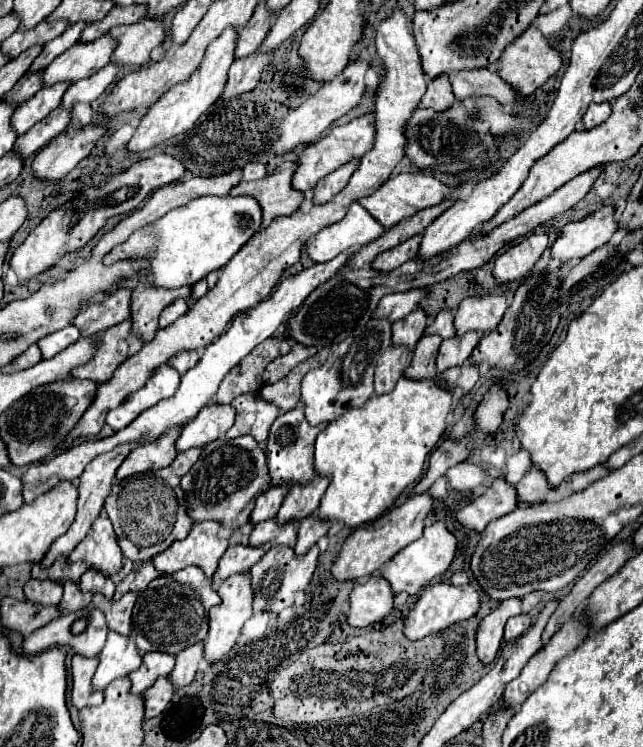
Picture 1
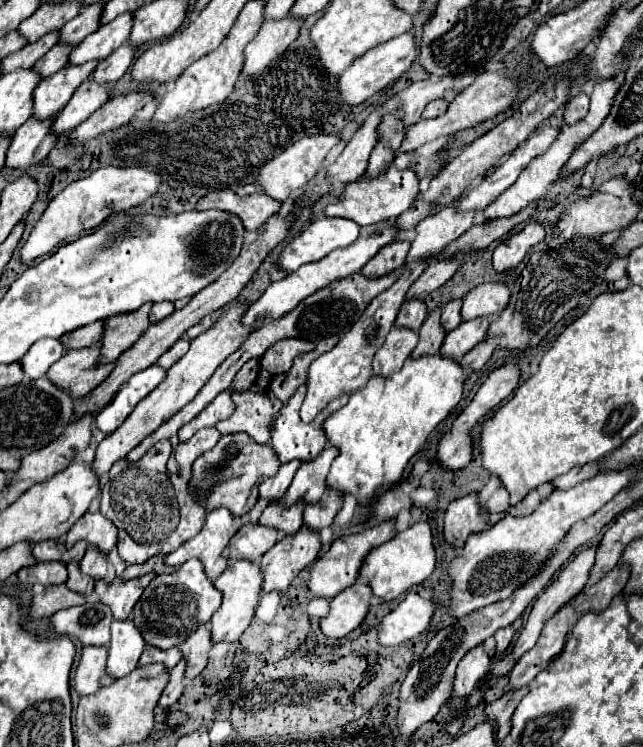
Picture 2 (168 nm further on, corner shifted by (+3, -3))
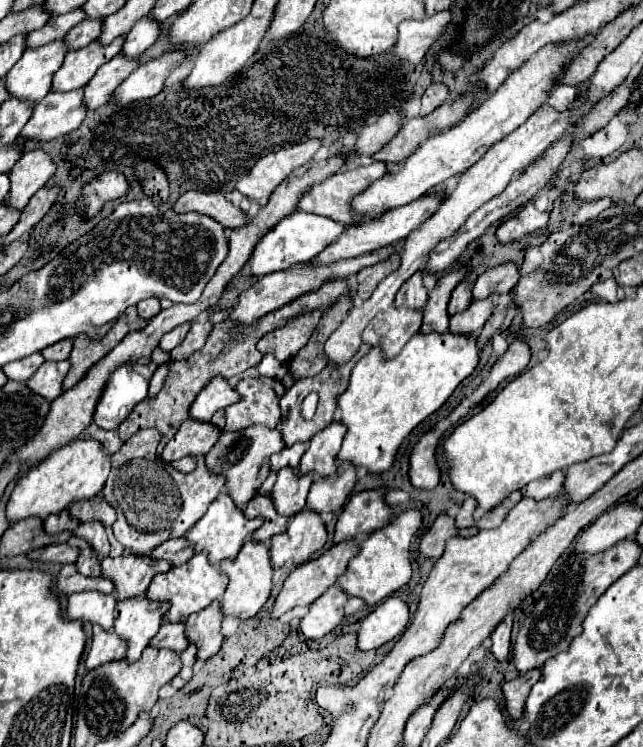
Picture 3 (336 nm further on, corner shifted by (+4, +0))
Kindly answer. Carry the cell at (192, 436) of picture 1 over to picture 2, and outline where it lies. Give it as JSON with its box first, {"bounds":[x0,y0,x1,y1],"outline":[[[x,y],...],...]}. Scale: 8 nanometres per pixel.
{"bounds":[179,391,235,441],"outline":[[[227,391],[219,393],[219,397],[215,397],[211,401],[211,405],[207,405],[199,417],[193,417],[187,425],[183,425],[183,429],[179,429],[179,441],[191,439],[195,435],[195,431],[199,431],[203,427],[215,427],[217,421],[227,419],[233,411],[235,411],[235,403],[231,401],[231,393],[227,393]]]}

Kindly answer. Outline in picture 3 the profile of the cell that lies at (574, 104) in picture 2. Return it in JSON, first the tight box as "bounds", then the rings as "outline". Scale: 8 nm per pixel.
{"bounds":[548,86,578,112],"outline":[[[558,86],[556,90],[552,90],[548,104],[558,112],[566,112],[570,108],[570,102],[574,102],[576,98],[578,98],[578,90],[574,86]]]}

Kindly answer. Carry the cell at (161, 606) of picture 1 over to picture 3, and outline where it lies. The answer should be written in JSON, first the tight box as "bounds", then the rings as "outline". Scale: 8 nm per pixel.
{"bounds":[146,552,226,622],"outline":[[[206,552],[194,554],[186,564],[174,566],[164,574],[156,574],[152,584],[146,590],[146,598],[156,604],[170,604],[168,612],[164,614],[164,622],[184,622],[190,614],[204,610],[214,600],[220,600],[226,590],[226,576],[220,574],[218,566],[212,566],[206,558]]]}

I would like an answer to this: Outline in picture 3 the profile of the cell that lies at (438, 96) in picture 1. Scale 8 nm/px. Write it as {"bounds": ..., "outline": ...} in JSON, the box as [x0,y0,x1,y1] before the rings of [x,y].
{"bounds":[420,84,448,116],"outline":[[[434,84],[430,86],[424,96],[422,96],[422,110],[420,116],[430,114],[432,110],[436,110],[440,104],[444,104],[444,100],[448,98],[448,88],[444,84]]]}

